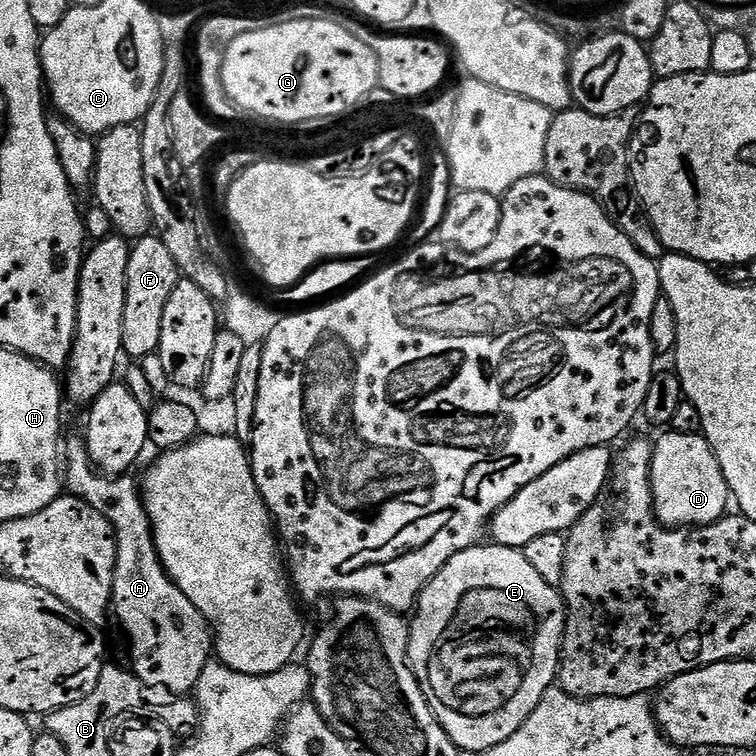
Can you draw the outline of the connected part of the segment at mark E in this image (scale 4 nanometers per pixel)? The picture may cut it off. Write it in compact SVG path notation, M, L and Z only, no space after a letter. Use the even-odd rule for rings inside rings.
M484 542L475 548L467 548L454 554L454 558L450 558L450 562L446 562L446 566L442 566L439 574L426 585L423 592L420 593L414 615L410 620L408 662L412 666L412 673L418 678L420 689L423 690L424 697L428 699L432 712L461 753L483 754L486 750L498 746L498 742L506 742L506 738L510 738L510 734L514 734L514 730L518 730L522 726L522 722L526 722L526 718L530 718L530 714L534 714L534 706L538 706L538 702L542 702L542 694L546 694L546 690L553 687L558 680L560 643L564 640L565 615L564 598L558 591L557 585L547 584L534 571L534 566L530 566L530 562L526 562L521 549L504 548L501 544Z

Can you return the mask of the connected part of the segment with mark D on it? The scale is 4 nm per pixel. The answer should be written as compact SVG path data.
M671 430L661 432L664 433L660 437L655 437L648 469L648 480L652 484L652 506L656 510L657 520L666 528L701 528L715 520L723 520L730 508L730 493L722 466L712 447L700 434L678 434Z

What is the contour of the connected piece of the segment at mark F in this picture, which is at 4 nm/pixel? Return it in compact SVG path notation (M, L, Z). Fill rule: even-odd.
M149 234L131 245L126 266L126 314L122 314L122 346L125 357L133 356L136 362L160 351L162 314L166 302L174 294L174 286L182 279L174 257L155 234Z

